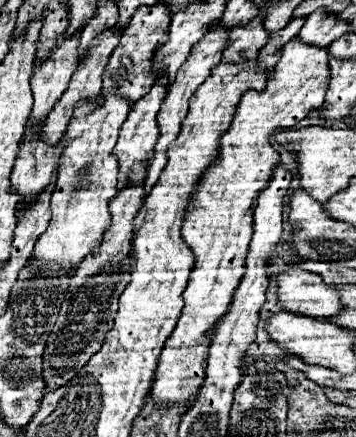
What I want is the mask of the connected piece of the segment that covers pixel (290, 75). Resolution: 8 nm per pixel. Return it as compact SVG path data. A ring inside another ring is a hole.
M291 39L281 49L281 57L273 71L267 73L265 89L249 89L241 97L229 129L221 135L219 153L201 175L181 227L183 241L195 255L195 265L189 285L183 291L185 307L171 337L165 341L149 393L157 407L187 405L197 389L201 389L205 381L205 351L209 345L205 331L221 319L225 309L229 309L229 301L245 273L245 253L253 233L255 199L259 191L267 187L273 165L279 163L279 153L273 149L269 137L277 129L295 127L311 109L319 109L325 99L327 79L327 49L309 47L307 43Z

